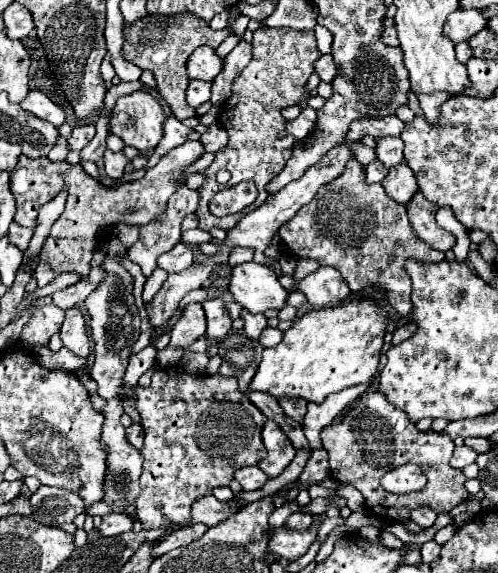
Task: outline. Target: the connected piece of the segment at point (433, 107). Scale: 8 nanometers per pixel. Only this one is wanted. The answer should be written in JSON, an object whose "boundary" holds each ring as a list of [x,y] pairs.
{"boundary":[[[432,93],[432,95],[420,95],[420,107],[426,115],[426,121],[430,121],[430,125],[436,125],[438,123],[438,117],[440,117],[440,105],[450,99],[448,93]]]}

